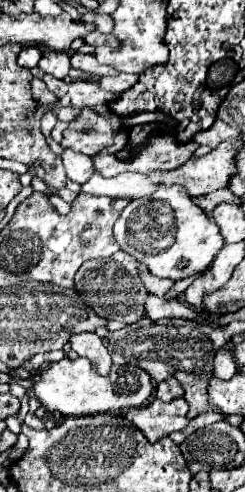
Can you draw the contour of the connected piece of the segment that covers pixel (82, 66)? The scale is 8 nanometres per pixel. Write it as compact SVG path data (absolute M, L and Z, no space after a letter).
M75 52L71 56L71 66L73 68L79 68L83 72L89 72L89 74L97 74L97 78L101 76L109 76L109 74L115 74L115 70L111 66L103 66L97 62L95 56L91 54L81 54L81 52Z

